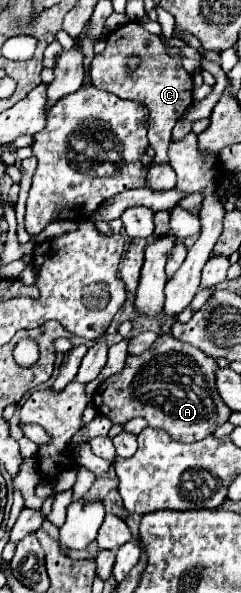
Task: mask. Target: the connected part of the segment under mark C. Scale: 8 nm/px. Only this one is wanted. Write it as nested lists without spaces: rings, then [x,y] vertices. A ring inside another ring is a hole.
[[[130,21],[106,37],[106,51],[96,55],[92,61],[92,85],[108,91],[120,99],[140,101],[150,111],[150,127],[148,127],[148,141],[156,151],[154,163],[168,161],[168,145],[172,139],[172,127],[184,115],[184,111],[192,105],[192,77],[180,67],[176,69],[176,59],[166,53],[166,47],[158,39],[158,35],[148,33],[138,21]],[[138,55],[142,59],[140,67],[134,71],[132,77],[126,75],[126,57]]]

